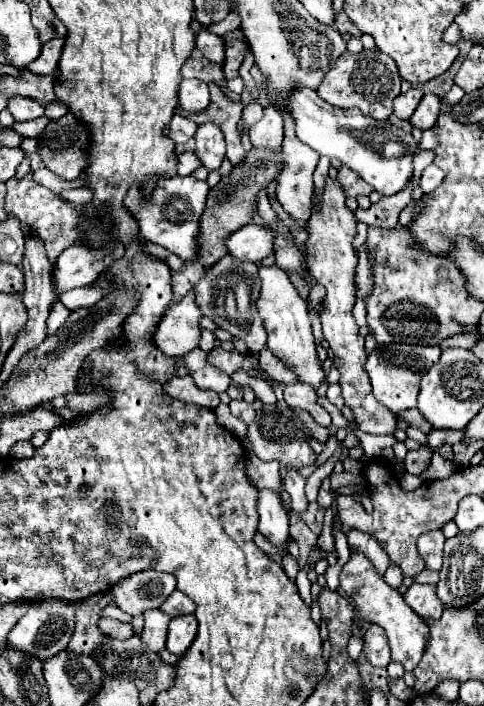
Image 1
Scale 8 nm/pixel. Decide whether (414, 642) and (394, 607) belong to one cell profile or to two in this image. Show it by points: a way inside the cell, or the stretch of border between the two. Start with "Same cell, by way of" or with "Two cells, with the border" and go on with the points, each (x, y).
Same cell, by way of (403, 626)

